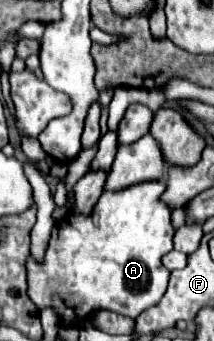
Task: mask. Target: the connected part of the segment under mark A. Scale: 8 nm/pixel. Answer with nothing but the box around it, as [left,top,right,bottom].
[26,181,174,325]

